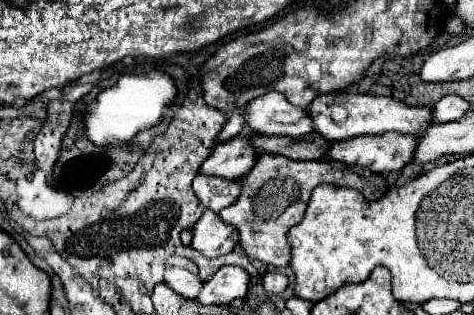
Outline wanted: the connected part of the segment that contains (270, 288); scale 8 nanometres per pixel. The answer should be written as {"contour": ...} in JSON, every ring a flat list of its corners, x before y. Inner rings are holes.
{"contour":[[268,272,264,276,264,288,268,294,282,294,288,288,288,276,282,272]]}

